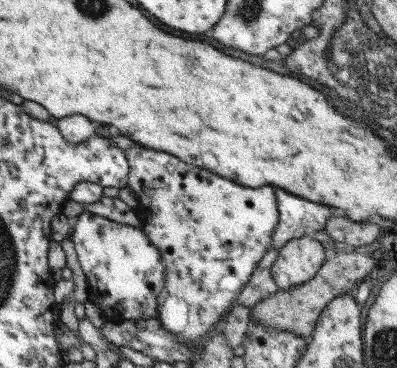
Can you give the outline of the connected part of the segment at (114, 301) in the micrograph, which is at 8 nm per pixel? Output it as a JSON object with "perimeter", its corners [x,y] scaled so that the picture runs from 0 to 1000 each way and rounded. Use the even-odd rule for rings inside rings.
{"perimeter":[[[214,573],[196,590],[181,652],[224,766],[224,799],[247,804],[262,837],[267,870],[305,864],[307,872],[373,870],[403,859],[398,804],[418,783],[418,720],[393,660],[378,655],[360,620],[305,609],[272,592]],[[277,834],[305,840],[290,859]]]}

